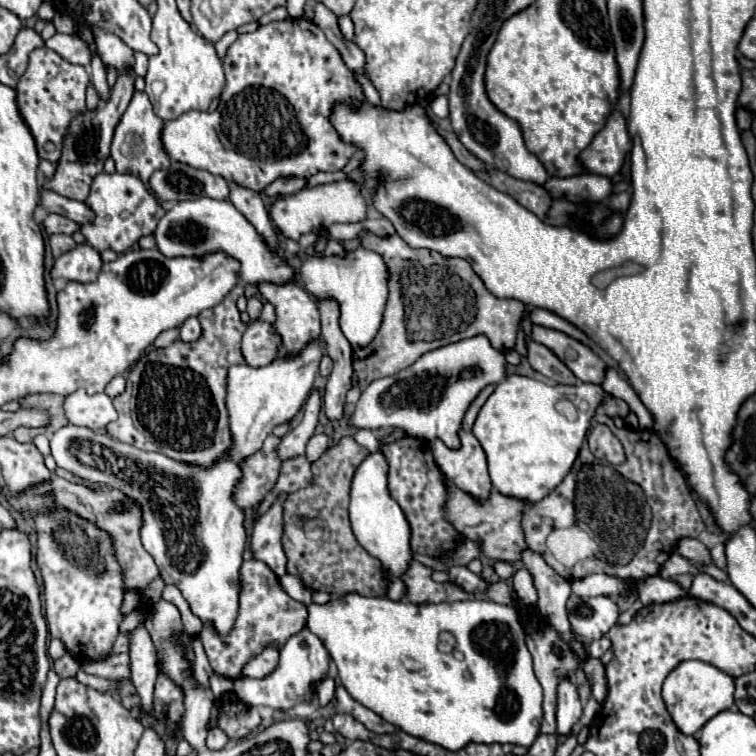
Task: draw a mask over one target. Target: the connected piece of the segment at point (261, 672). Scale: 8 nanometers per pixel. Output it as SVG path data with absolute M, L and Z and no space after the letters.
M266 648L262 654L258 654L254 660L250 660L244 666L244 672L248 678L262 678L268 676L270 672L274 672L274 668L278 666L278 650L276 648Z

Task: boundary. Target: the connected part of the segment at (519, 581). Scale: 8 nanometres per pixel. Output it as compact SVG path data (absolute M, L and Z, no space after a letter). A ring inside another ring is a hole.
M520 568L514 572L512 576L512 586L516 596L526 604L526 606L534 606L536 604L536 588L532 584L532 576L528 574L526 568Z

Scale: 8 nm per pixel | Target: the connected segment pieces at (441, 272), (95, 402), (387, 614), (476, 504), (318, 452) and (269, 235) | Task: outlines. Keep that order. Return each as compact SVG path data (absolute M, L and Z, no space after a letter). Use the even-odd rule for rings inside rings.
M368 232L362 236L360 244L362 248L378 252L382 260L386 260L390 272L390 294L382 326L368 346L354 350L354 374L360 390L378 378L408 368L430 350L478 334L488 336L492 346L500 352L510 352L514 348L524 304L520 300L500 300L492 296L466 260L446 258L432 250L414 250L398 234L380 238Z
M82 390L66 396L64 402L66 418L74 426L84 426L90 430L104 430L110 422L118 418L118 412L108 394L86 394Z
M348 594L346 600L332 600L324 606L310 604L308 606L308 622L306 626L320 638L324 638L324 646L330 652L338 676L344 684L344 688L350 692L354 700L358 700L362 706L370 708L378 716L382 716L386 722L394 724L396 728L404 730L406 734L412 734L416 738L422 738L426 742L438 744L446 750L462 750L466 744L518 744L518 746L532 746L536 736L540 734L540 722L542 722L542 686L538 684L538 678L532 670L532 656L524 642L524 618L520 612L520 604L504 606L496 604L492 600L466 600L466 602L440 602L440 604L410 604L406 600L388 600L388 598L366 598L358 594ZM440 632L450 632L456 638L456 646L450 654L442 654L438 650L438 636Z
M444 478L446 484L446 504L444 504L444 516L446 520L464 536L470 540L482 540L482 552L492 560L506 560L514 562L520 560L520 552L526 548L520 518L524 510L524 502L508 498L500 494L498 490L492 490L486 500L476 500L468 492L462 492L450 478Z
M314 434L314 436L310 438L310 442L306 444L306 458L308 458L310 462L318 460L318 458L326 452L328 442L330 442L328 436L324 436L324 434Z
M232 184L230 186L230 196L228 200L248 218L248 222L258 230L258 234L270 244L270 246L278 246L278 238L276 232L272 228L272 222L268 218L268 212L264 208L262 196L260 192L242 188L240 184Z

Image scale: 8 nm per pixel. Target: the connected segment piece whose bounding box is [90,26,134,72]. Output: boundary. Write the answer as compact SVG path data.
M90 26L96 46L98 46L98 54L104 62L106 68L114 68L116 72L122 72L122 68L134 68L134 52L132 48L128 48L118 36L114 36L114 32L106 32L104 28L98 26Z

